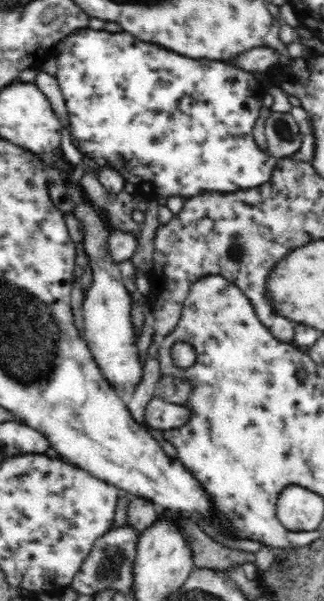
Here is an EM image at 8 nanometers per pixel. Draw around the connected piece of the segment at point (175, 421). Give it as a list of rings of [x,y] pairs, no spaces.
[[[154,396],[144,412],[145,424],[150,429],[168,430],[181,427],[191,415],[191,410],[179,404],[166,402]]]

